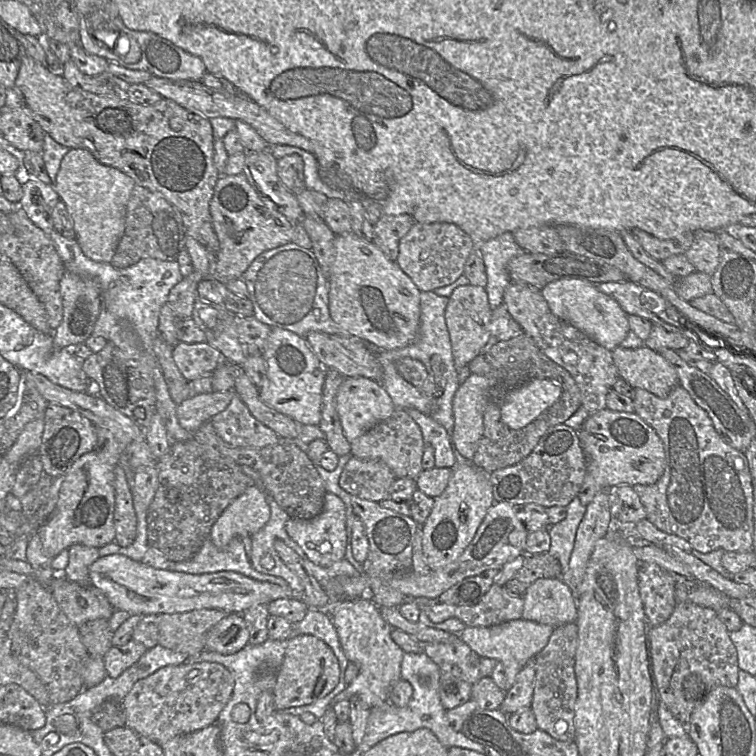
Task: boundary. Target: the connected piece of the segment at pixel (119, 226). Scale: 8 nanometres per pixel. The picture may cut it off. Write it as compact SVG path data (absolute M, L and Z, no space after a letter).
M71 148L61 160L56 180L51 185L73 220L75 240L85 256L93 261L111 263L124 232L126 205L135 181L119 169L102 164L88 150Z

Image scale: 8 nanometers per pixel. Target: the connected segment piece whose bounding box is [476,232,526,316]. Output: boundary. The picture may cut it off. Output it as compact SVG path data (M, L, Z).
M504 232L493 239L477 244L477 248L476 250L483 258L485 264L487 275L485 290L488 296L489 306L492 310L491 316L493 316L493 312L497 306L503 304L504 292L510 283L508 272L509 262L513 258L524 255L526 252L517 244L512 233L509 232Z

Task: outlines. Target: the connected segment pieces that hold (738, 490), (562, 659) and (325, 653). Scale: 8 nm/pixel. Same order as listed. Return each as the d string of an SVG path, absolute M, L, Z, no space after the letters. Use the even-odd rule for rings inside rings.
M679 384L670 392L666 398L659 398L651 392L637 388L634 392L633 403L634 413L640 416L648 425L650 425L660 437L665 450L666 465L659 480L651 485L632 486L639 496L646 512L646 519L655 525L659 530L683 538L691 544L694 550L701 553L710 553L717 549L723 549L726 552L748 552L753 550L753 528L754 528L754 487L750 474L747 459L739 450L727 444L721 435L715 430L708 414L700 408L691 398L689 393Z
M568 623L553 629L547 645L531 660L534 660L535 685L531 710L535 714L538 729L560 741L575 739L575 706L578 687L575 675L575 655L578 644L578 627Z
M311 635L296 636L288 642L272 689L275 710L283 711L314 703L331 692L339 680L339 663L329 646Z

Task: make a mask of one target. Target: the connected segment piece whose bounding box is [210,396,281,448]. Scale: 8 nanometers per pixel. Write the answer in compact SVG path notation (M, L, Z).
M237 396L210 422L217 434L232 447L262 448L281 442L280 436L254 418Z

